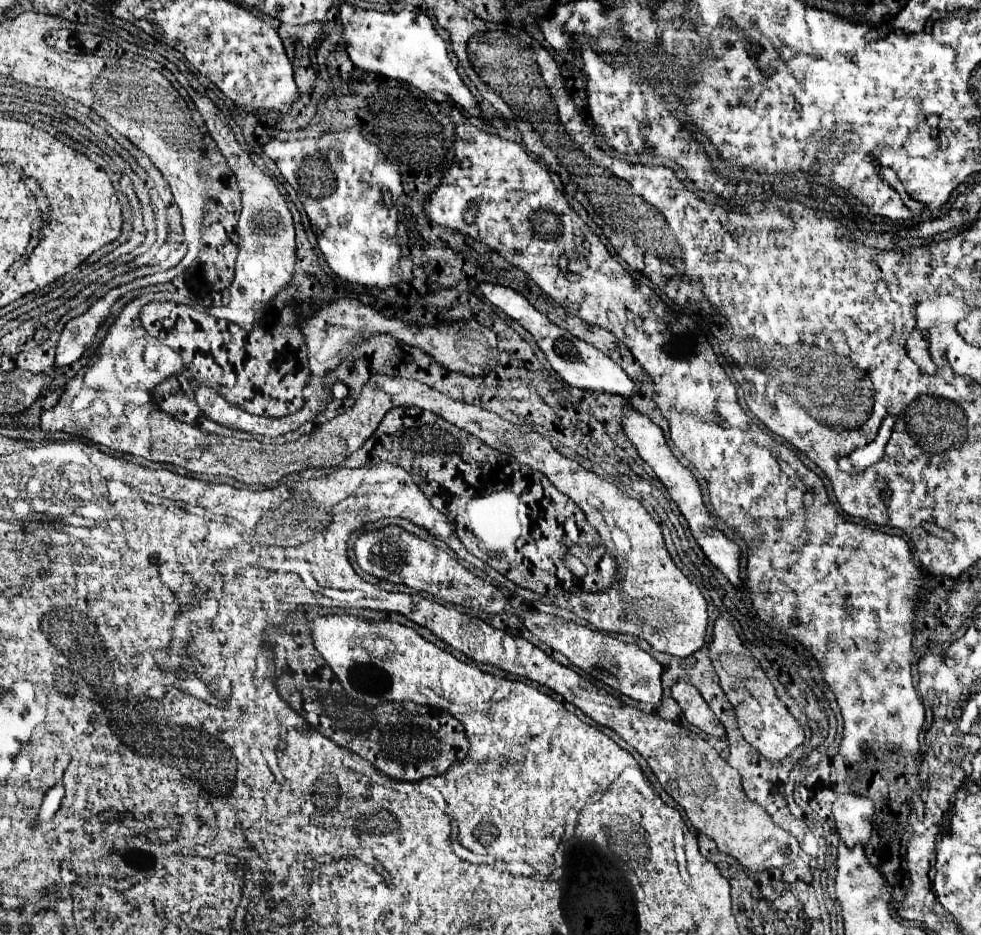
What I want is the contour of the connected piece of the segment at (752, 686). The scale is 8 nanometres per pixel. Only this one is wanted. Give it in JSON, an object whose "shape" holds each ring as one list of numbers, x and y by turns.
{"shape":[[719,617,713,623,713,639,709,643,709,657,711,657,713,669,719,677,719,685,723,689,723,693,735,707,737,725,739,725,739,731,745,737,745,741,755,745,755,749,769,761,785,759,785,755,789,755,797,745,803,743,805,733,803,733,799,721,795,721,795,717,779,701,771,681,761,671,753,653,739,641,733,625,727,619]]}

